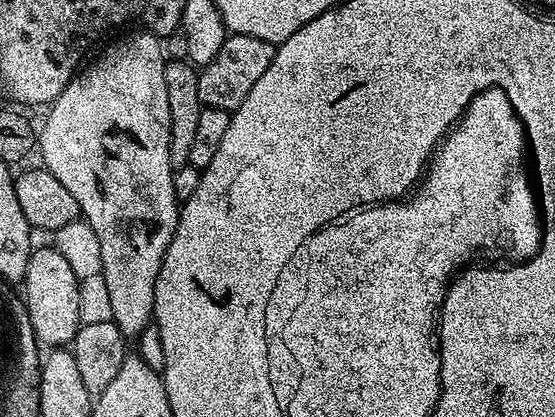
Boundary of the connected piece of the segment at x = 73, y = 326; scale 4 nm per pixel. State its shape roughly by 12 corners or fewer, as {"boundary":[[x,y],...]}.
{"boundary":[[55,247],[33,248],[22,300],[41,346],[81,327],[79,287]]}

